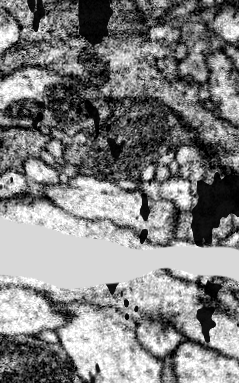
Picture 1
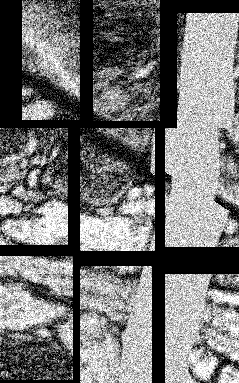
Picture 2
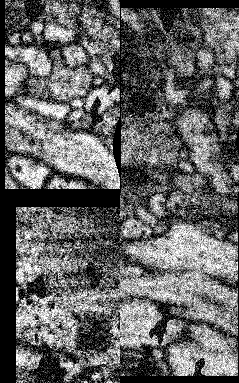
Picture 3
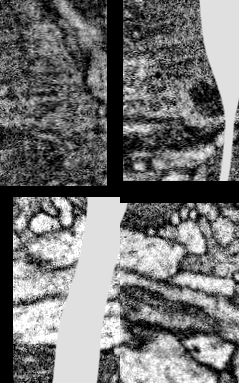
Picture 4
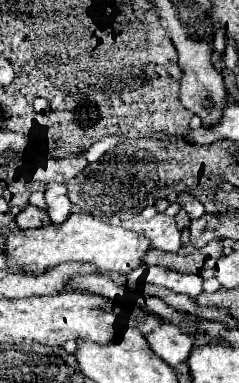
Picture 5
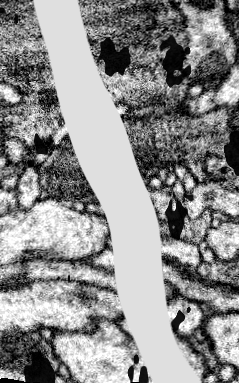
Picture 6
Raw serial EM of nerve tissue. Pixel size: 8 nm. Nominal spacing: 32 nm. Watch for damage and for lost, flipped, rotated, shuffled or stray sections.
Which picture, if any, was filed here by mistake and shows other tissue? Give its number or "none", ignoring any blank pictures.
none

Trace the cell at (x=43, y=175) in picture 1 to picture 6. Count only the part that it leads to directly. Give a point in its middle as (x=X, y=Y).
(x=1, y=204)

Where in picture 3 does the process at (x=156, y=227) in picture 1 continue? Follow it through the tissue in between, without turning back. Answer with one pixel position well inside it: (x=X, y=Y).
(x=184, y=247)

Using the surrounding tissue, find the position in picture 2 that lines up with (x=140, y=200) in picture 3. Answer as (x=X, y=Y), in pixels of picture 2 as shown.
(x=22, y=174)

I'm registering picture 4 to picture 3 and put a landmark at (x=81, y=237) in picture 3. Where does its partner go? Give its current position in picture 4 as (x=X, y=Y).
(x=180, y=0)

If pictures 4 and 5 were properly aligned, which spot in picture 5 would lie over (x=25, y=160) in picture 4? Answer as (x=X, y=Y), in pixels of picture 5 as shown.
(x=136, y=171)

